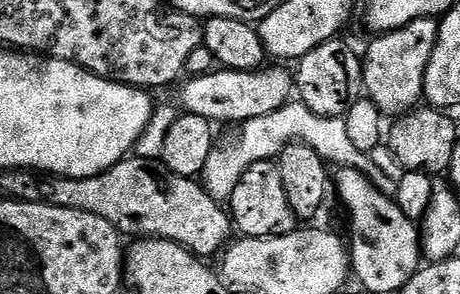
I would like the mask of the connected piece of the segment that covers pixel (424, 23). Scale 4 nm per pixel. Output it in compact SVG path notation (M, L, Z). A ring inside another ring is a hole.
M421 17L396 31L375 36L374 42L364 52L362 87L365 96L381 111L383 118L403 117L423 100L424 75L436 47L438 26L435 18Z

